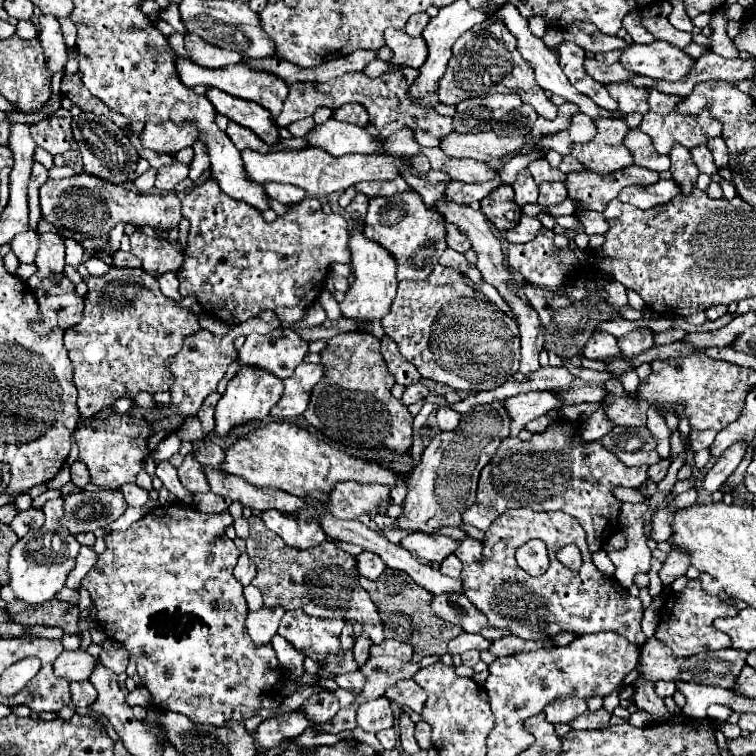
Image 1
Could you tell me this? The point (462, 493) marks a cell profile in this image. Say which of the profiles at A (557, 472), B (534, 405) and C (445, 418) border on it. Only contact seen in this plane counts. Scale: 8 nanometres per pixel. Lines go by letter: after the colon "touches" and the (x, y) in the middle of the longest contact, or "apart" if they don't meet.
A: touches (479, 478)
B: touches (509, 415)
C: touches (454, 427)

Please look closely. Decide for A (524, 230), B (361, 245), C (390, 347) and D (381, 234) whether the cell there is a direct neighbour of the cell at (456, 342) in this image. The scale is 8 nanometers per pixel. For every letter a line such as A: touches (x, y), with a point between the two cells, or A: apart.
A: apart
B: touches (391, 302)
C: touches (403, 355)
D: touches (419, 280)

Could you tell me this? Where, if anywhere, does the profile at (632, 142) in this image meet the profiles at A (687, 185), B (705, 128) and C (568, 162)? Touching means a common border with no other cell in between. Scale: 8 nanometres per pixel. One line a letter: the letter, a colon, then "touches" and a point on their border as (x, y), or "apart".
A: touches (670, 161)
B: touches (651, 142)
C: apart

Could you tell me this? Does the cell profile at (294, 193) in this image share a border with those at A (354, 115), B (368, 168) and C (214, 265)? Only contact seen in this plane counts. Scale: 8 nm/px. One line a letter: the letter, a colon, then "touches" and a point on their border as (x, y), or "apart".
A: apart
B: touches (288, 184)
C: touches (297, 202)

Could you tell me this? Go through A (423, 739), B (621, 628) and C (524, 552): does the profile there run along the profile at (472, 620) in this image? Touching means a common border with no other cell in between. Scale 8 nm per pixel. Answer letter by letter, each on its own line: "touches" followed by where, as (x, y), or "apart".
A: apart
B: touches (484, 615)
C: apart

